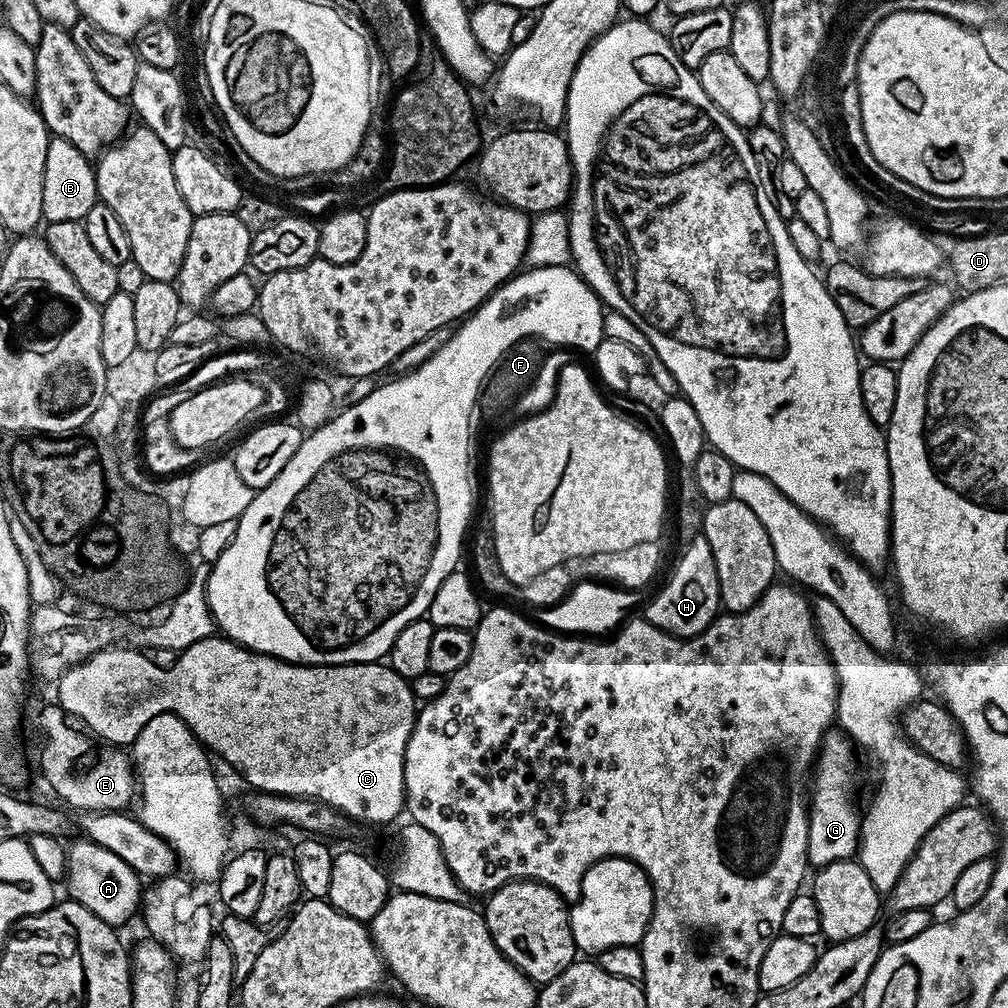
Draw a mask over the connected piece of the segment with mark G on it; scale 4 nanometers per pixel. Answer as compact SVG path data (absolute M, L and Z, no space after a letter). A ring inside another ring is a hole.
M829 730L810 776L808 806L808 863L813 869L825 868L830 862L851 860L860 847L861 809L852 805L852 771L856 760L852 757L853 741L840 730Z

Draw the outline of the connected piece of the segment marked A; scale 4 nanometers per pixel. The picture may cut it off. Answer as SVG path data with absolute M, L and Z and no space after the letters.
M79 838L73 844L69 843L66 848L68 856L68 870L66 873L67 895L78 901L86 910L98 914L102 922L113 926L121 926L132 915L137 915L142 904L142 880L136 875L136 871L118 854L110 854L102 846L87 838Z

